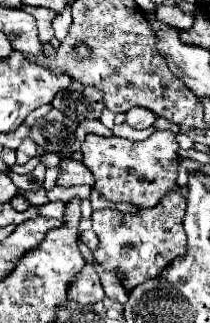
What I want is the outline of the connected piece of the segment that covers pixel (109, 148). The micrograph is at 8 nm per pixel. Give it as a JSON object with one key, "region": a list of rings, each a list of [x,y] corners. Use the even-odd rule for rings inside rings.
{"region":[[[155,132],[143,142],[89,134],[81,144],[81,152],[83,164],[95,176],[95,188],[111,202],[129,202],[139,208],[153,208],[169,192],[181,192],[185,198],[189,194],[187,186],[177,184],[179,144],[173,132]]]}

